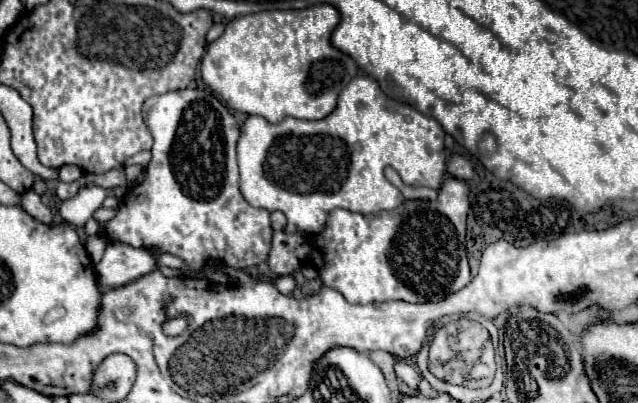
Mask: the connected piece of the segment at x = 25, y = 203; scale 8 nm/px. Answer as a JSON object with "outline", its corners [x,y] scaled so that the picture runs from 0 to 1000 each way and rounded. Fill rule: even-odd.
{"outline":[[[50,469],[34,484],[34,514],[38,514],[41,529],[47,529],[63,553],[82,553],[82,524],[78,524],[78,514],[69,509],[63,499],[63,484],[53,479]]]}

